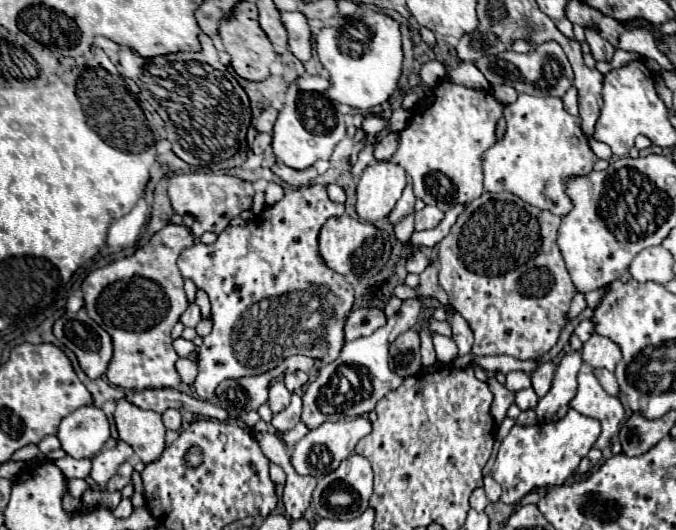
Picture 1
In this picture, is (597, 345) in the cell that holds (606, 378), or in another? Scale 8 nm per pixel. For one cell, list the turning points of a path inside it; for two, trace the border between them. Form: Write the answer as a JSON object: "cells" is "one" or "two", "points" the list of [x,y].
{"cells":"two","points":[[590,369],[603,368],[614,372]]}

